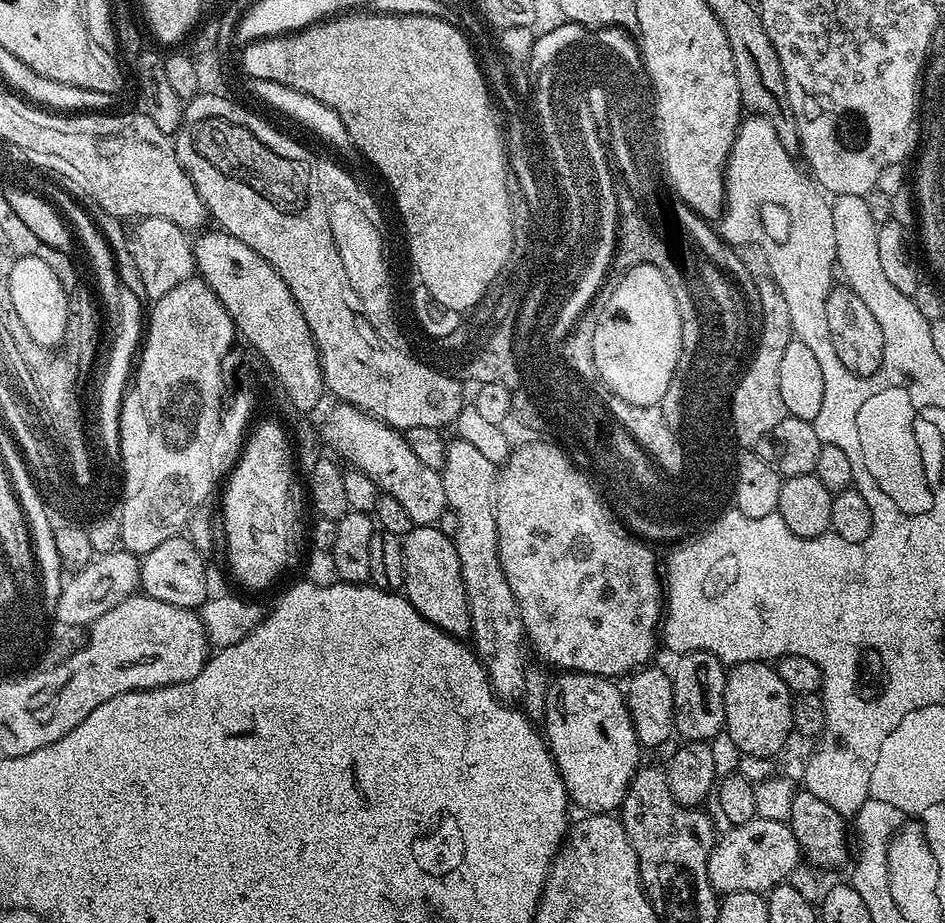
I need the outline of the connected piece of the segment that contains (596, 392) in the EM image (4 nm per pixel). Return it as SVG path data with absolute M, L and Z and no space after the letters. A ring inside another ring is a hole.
M589 304L584 309L584 313L580 315L580 319L573 325L572 331L562 344L562 355L574 366L576 375L581 381L587 382L586 387L597 400L605 405L611 413L612 419L616 423L621 424L634 439L639 440L644 445L645 452L652 457L657 465L668 464L668 468L676 468L676 464L680 464L680 449L676 448L679 441L677 429L668 432L668 428L664 428L665 421L670 417L669 413L655 404L647 408L646 406L634 406L630 402L626 402L622 398L618 398L609 390L604 383L597 378L596 370L592 366L592 343L594 342L594 330L598 326L598 318L602 314L600 304Z

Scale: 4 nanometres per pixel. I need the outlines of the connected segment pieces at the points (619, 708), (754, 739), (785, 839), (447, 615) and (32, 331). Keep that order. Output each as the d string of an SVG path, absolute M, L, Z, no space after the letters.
M561 671L557 680L548 685L546 706L542 721L542 732L552 751L554 762L562 774L562 782L568 791L569 801L581 808L581 813L615 813L624 803L630 782L637 768L641 767L642 749L638 742L638 734L634 734L634 722L630 718L630 710L625 693L619 683L606 676L595 676L585 672Z
M741 660L727 669L725 678L726 736L732 739L737 753L745 756L779 757L792 727L794 693L776 673L771 663L762 660Z
M759 818L727 829L729 832L719 837L712 846L712 853L708 859L708 877L712 889L717 894L730 892L759 892L767 894L778 885L785 883L788 876L796 868L796 863L801 863L802 853L798 842L792 833L791 823L782 820L761 820Z
M414 526L404 537L404 587L403 595L434 626L438 626L446 634L464 638L472 631L470 622L470 606L466 598L466 586L462 582L462 566L458 562L458 550L453 537L447 536L439 526Z
M23 256L8 269L6 287L7 297L30 337L39 346L55 349L66 334L69 293L64 292L54 271L43 258Z

